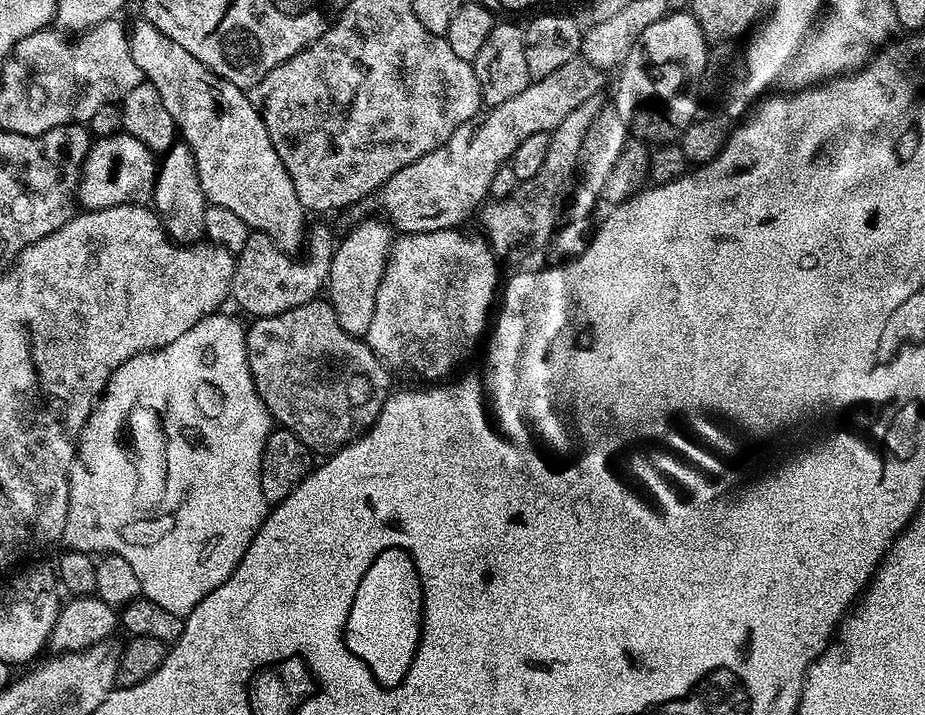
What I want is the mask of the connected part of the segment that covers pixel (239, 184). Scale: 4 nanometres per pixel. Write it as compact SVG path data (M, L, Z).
M137 18L130 24L128 41L130 54L134 54L138 70L142 70L144 80L152 84L154 90L158 90L166 111L170 113L170 118L174 118L183 143L188 144L194 154L198 178L208 203L226 206L226 210L238 214L238 218L242 218L251 231L265 232L283 252L299 253L306 240L306 210L302 202L298 202L294 182L290 182L290 174L286 174L286 166L282 166L282 158L278 158L278 150L274 150L274 142L270 142L270 134L266 134L266 126L252 104L249 93L202 66L202 62L198 62L190 50L178 46L174 38L166 38L162 30L146 19Z

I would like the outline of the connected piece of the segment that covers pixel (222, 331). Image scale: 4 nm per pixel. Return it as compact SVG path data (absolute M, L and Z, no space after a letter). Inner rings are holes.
M217 314L202 318L198 326L186 330L182 338L170 342L170 346L162 346L153 352L140 352L134 358L122 362L118 370L108 379L104 394L96 401L94 409L94 425L96 432L91 432L91 427L84 427L80 432L80 441L76 444L76 457L68 471L68 517L64 527L63 543L73 552L91 552L93 554L107 554L116 552L138 574L140 591L143 599L158 602L170 610L170 614L187 616L242 562L242 554L250 546L254 534L264 524L264 518L270 511L270 505L262 498L262 482L260 481L260 463L262 450L266 446L266 438L274 430L274 421L269 416L258 390L254 386L254 378L250 374L248 355L246 354L246 338L248 333L245 325L239 324L232 316Z

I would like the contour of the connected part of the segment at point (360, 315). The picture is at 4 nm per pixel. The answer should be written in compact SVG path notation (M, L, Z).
M383 219L364 220L344 236L344 241L335 245L330 274L326 285L326 299L338 318L338 326L351 336L367 337L370 321L374 318L374 302L378 286L386 270L388 255L392 249L394 232Z

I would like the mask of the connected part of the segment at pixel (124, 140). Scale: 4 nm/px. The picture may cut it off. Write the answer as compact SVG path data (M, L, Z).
M119 131L115 136L101 136L86 154L80 174L78 204L81 209L93 212L119 204L147 205L156 185L157 157L138 138L129 132Z

